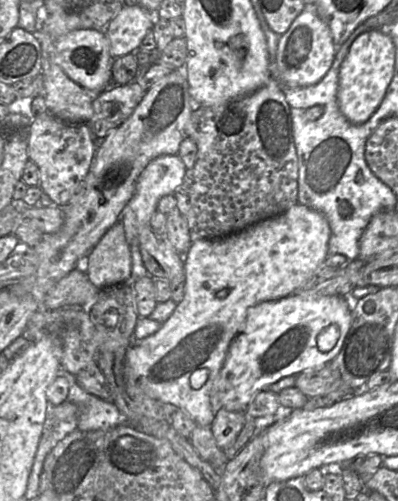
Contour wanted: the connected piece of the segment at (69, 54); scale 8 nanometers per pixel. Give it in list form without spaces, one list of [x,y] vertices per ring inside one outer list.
[[[77,29],[55,41],[58,64],[74,82],[92,94],[99,94],[112,83],[111,67],[113,58],[109,52],[109,41],[103,30]]]

